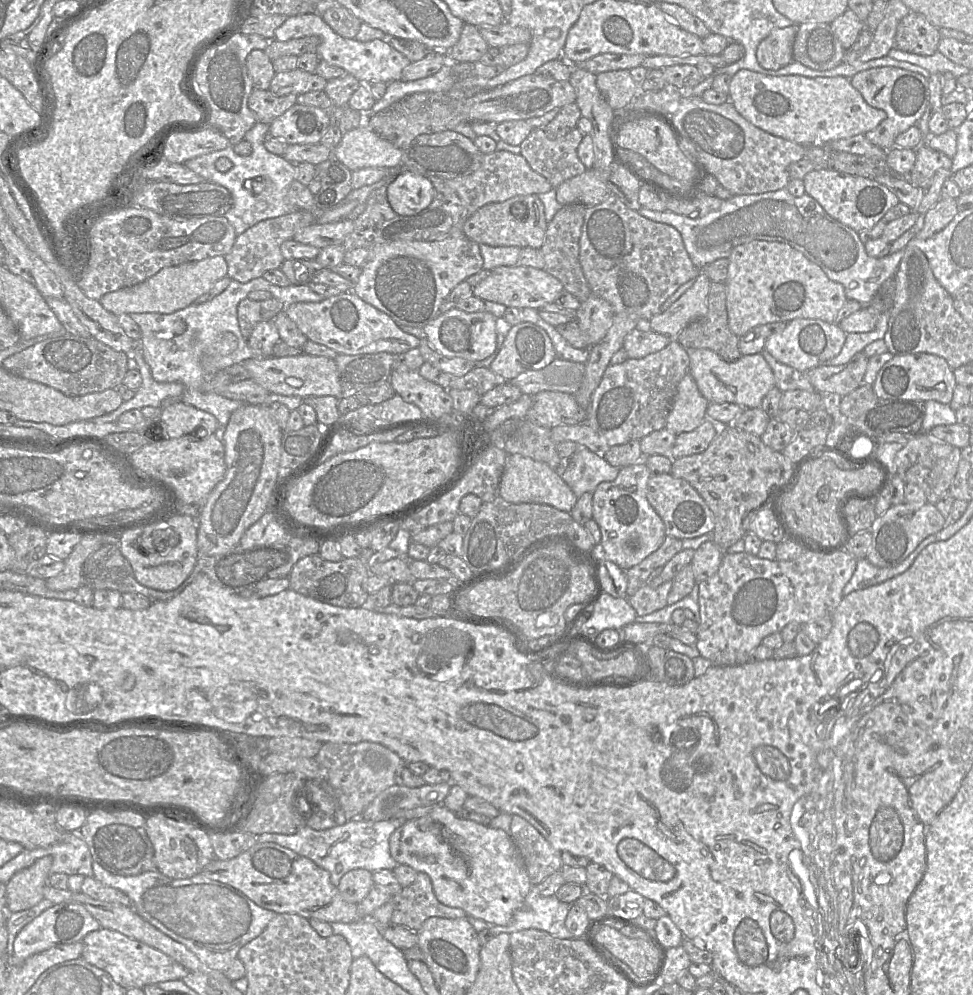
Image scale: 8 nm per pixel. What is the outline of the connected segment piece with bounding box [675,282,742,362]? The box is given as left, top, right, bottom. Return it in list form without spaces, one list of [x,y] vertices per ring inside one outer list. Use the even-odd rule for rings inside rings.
[[[710,283],[707,314],[687,325],[675,340],[684,349],[709,349],[726,362],[735,362],[742,356],[739,337],[728,326],[725,283]]]

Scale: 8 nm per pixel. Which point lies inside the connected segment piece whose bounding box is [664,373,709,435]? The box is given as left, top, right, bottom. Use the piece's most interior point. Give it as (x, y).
(688, 411)

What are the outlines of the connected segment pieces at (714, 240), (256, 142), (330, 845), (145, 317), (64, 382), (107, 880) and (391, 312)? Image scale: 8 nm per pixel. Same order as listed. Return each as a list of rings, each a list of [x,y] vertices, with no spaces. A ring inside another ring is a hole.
[[[786,188],[760,194],[733,195],[724,200],[719,209],[699,218],[689,218],[668,210],[658,212],[644,207],[641,207],[637,212],[649,220],[674,227],[681,234],[685,249],[698,269],[702,269],[719,258],[728,259],[732,249],[743,243],[754,240],[786,243],[818,265],[830,280],[842,284],[848,300],[856,300],[862,306],[871,301],[885,280],[894,276],[904,256],[904,249],[881,258],[869,256],[855,230],[831,217],[811,196],[805,193],[795,197]]]
[[[256,122],[245,134],[244,139],[249,141],[252,146],[250,155],[239,155],[234,151],[234,146],[229,145],[223,150],[201,155],[184,163],[207,182],[221,185],[230,191],[233,197],[233,205],[224,214],[224,217],[232,224],[237,236],[262,220],[298,211],[297,207],[293,206],[288,199],[289,186],[296,179],[296,165],[287,161],[283,156],[275,155],[265,148],[264,139],[267,133],[269,133],[269,125]],[[221,157],[227,157],[233,163],[232,168],[227,172],[220,172],[215,166],[216,161]],[[253,180],[263,182],[263,190],[260,193],[252,191]]]
[[[361,818],[347,820],[343,825],[324,830],[303,827],[295,834],[263,833],[257,836],[257,842],[274,842],[289,848],[297,854],[307,857],[330,873],[330,880],[338,886],[341,877],[356,868],[375,872],[381,869],[393,870],[398,863],[390,854],[391,834],[407,820],[401,818],[372,822]]]
[[[263,277],[252,279],[247,283],[241,283],[232,279],[229,286],[222,293],[204,303],[193,303],[171,314],[154,312],[129,314],[141,329],[141,350],[154,380],[160,383],[182,383],[185,389],[181,401],[212,414],[219,422],[220,431],[223,431],[227,426],[231,414],[242,404],[248,403],[228,399],[217,393],[202,392],[201,386],[204,382],[204,371],[200,365],[200,357],[204,352],[205,346],[211,344],[219,334],[231,332],[236,336],[238,346],[233,353],[218,361],[218,371],[231,365],[239,364],[244,360],[255,358],[255,354],[240,331],[237,307],[243,299],[248,297],[250,292],[257,290],[270,292],[274,298],[283,303],[284,309],[286,306],[298,302],[315,303],[325,299],[324,296],[315,293],[309,285],[290,284],[286,287],[279,287]]]
[[[70,333],[39,341],[6,358],[2,367],[19,377],[50,386],[66,396],[114,389],[122,384],[128,371],[129,356],[103,344],[94,337],[84,338]]]
[[[92,863],[93,877],[106,886],[127,894],[134,910],[151,925],[184,944],[210,968],[225,973],[238,951],[259,936],[277,915],[262,908],[231,885],[211,880],[198,873],[188,879],[172,879],[158,870],[121,876]]]
[[[462,237],[442,240],[397,241],[369,249],[368,260],[352,291],[363,301],[389,315],[398,326],[424,328],[440,315],[440,306],[461,282],[483,267],[479,244]]]

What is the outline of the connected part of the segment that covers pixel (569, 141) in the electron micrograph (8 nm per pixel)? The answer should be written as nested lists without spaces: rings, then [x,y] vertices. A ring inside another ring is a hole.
[[[576,127],[554,140],[546,136],[544,129],[532,129],[519,146],[520,155],[533,171],[547,179],[552,189],[556,189],[564,181],[586,170],[577,156],[582,138]]]

